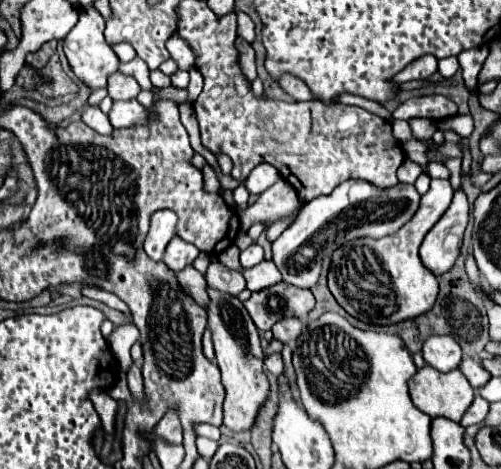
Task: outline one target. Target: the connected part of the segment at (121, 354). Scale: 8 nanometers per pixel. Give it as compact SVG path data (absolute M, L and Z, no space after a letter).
M123 324L123 326L117 326L111 336L107 338L107 344L109 344L109 350L113 354L113 358L117 360L119 368L121 370L129 370L131 366L131 356L129 356L129 350L131 346L137 342L140 338L140 332L133 326L133 324Z

